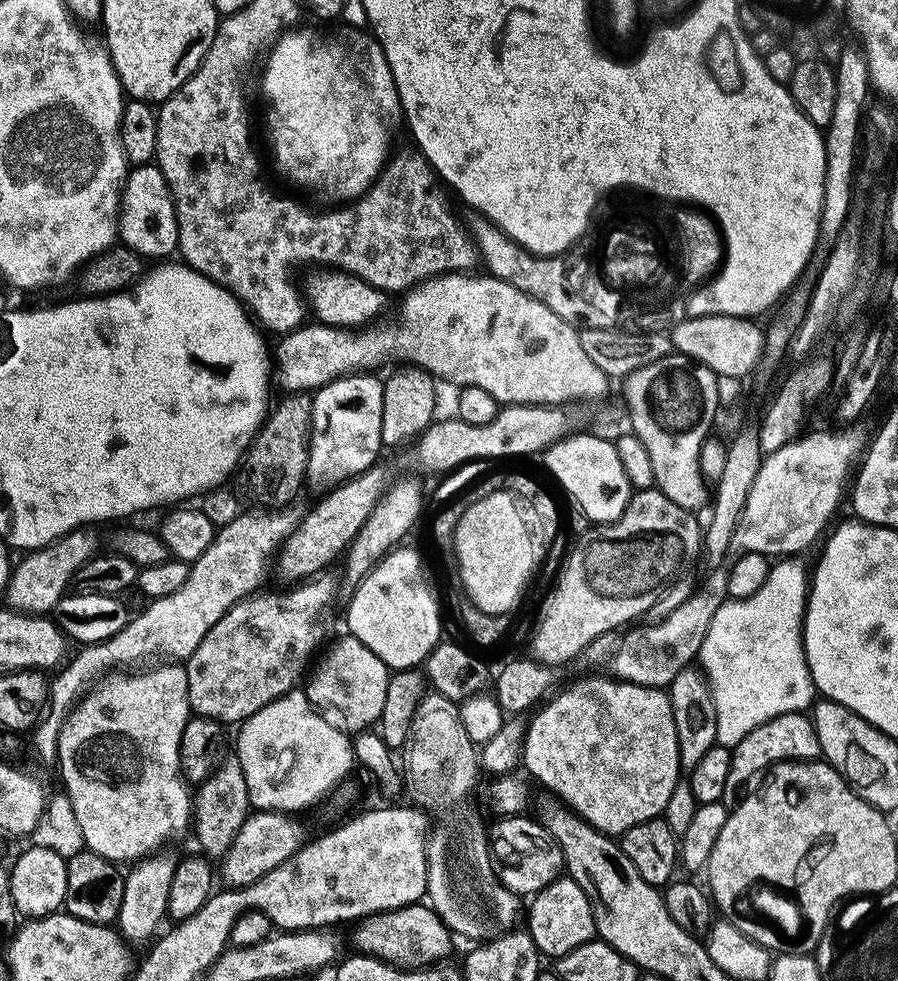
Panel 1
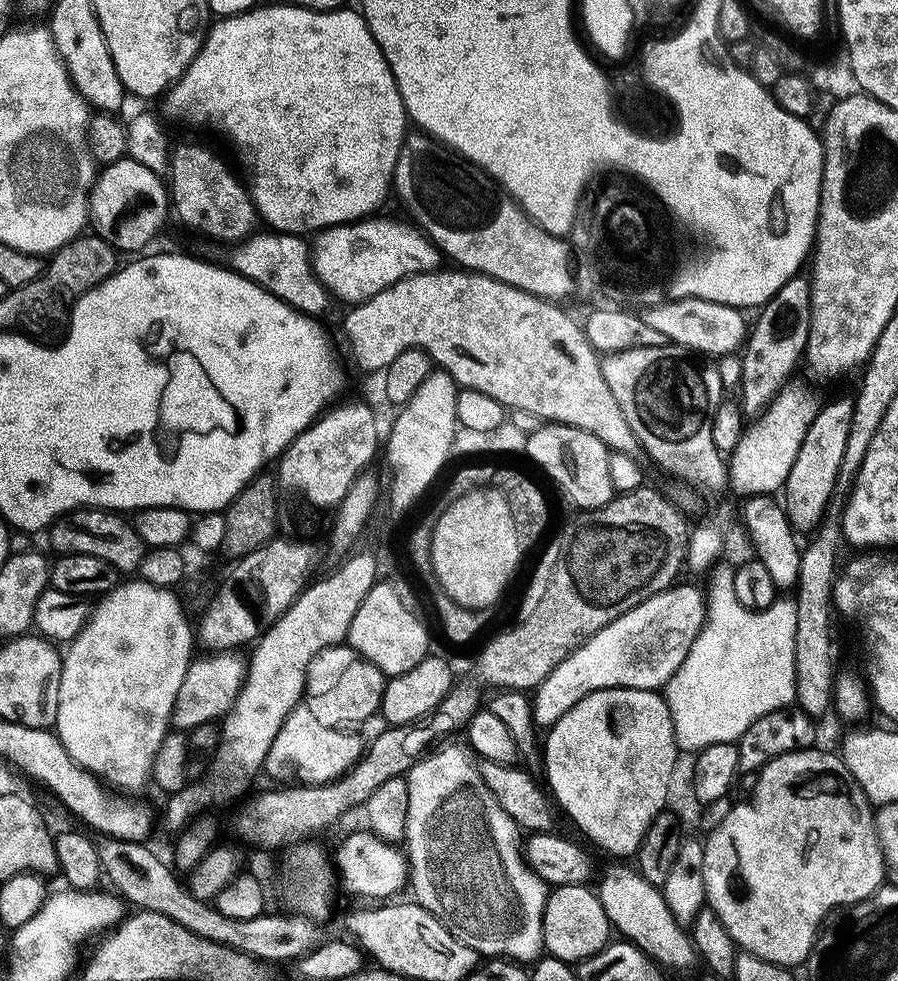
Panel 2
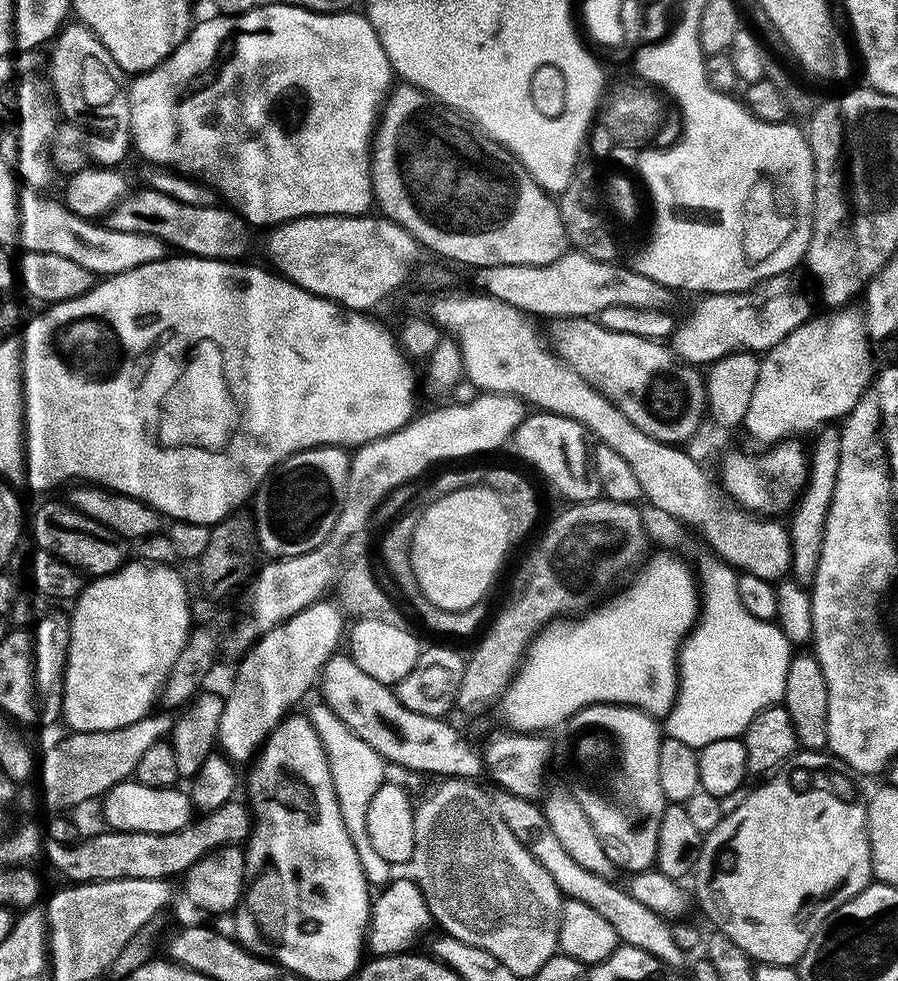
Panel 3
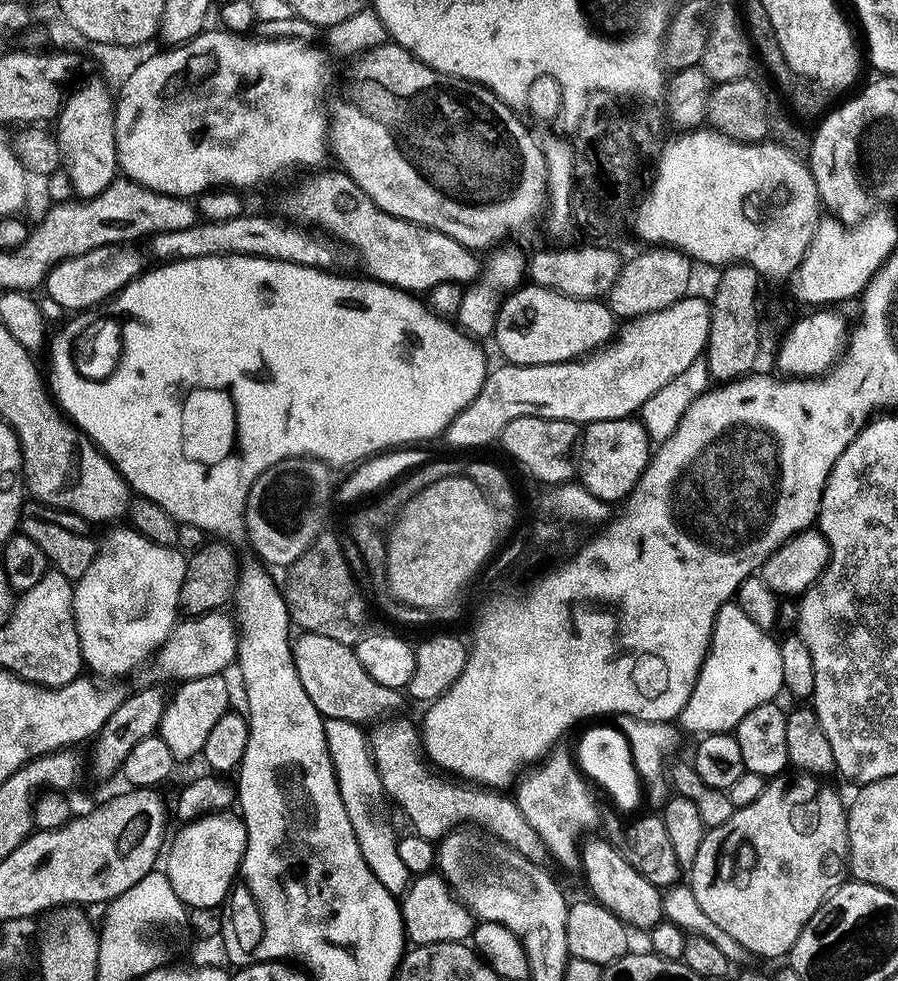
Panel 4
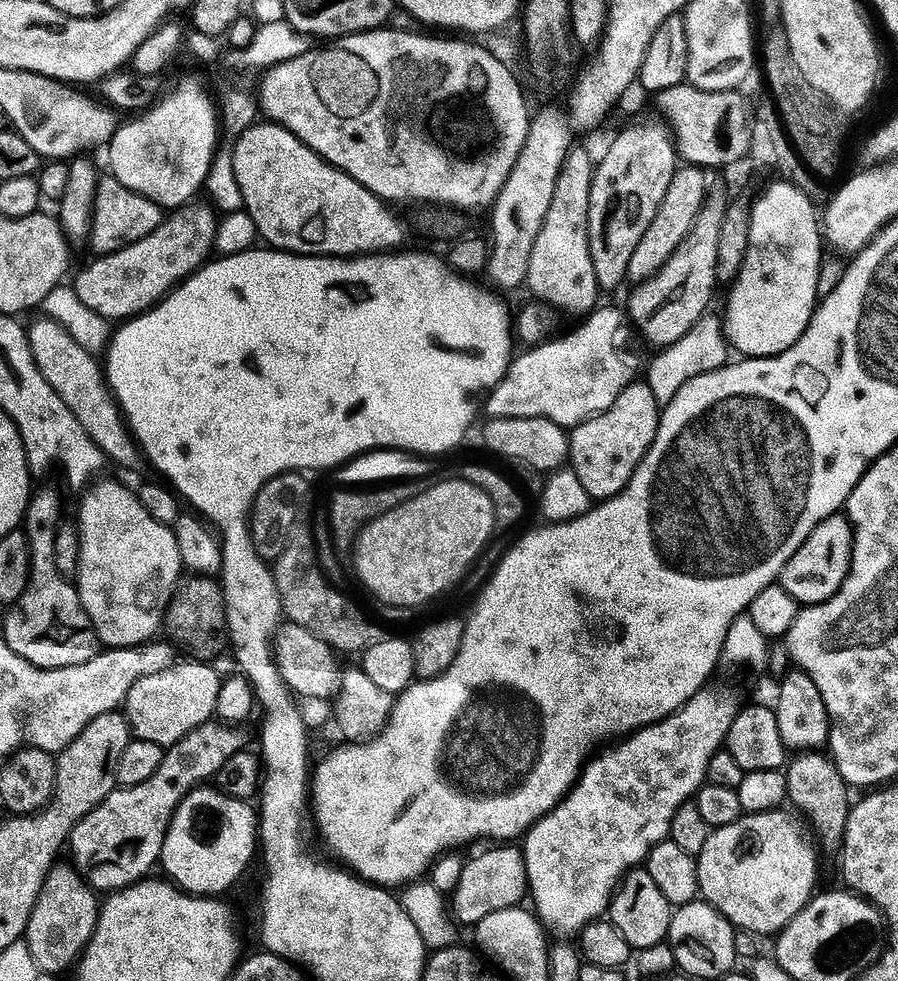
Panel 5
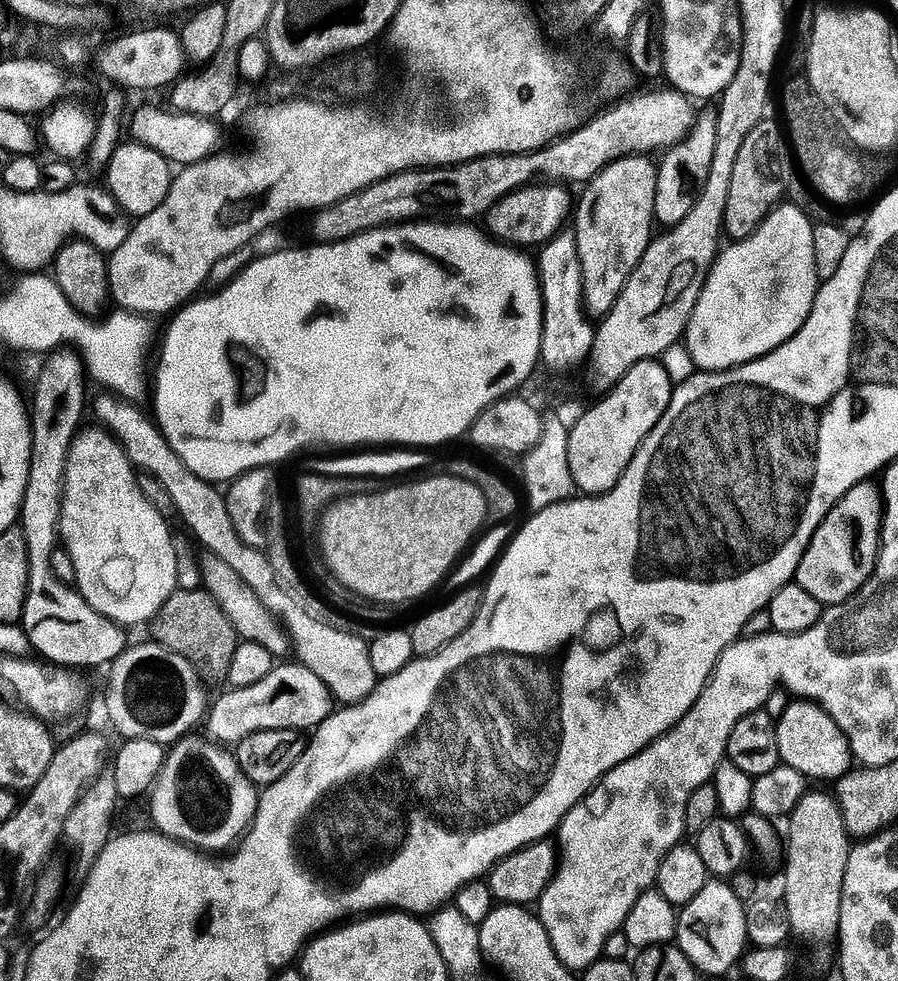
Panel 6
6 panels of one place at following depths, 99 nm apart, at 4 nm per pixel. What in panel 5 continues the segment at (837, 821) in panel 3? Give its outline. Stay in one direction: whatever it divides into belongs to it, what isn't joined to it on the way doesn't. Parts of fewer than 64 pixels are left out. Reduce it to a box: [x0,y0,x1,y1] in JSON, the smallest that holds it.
[697,811,817,937]

